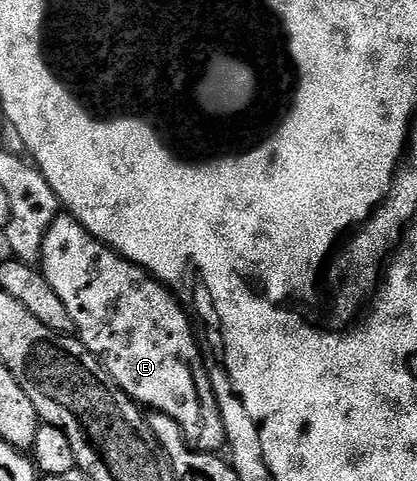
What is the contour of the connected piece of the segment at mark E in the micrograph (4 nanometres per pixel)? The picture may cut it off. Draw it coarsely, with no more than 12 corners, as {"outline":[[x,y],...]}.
{"outline":[[67,213],[38,267],[83,350],[193,451],[224,422],[180,300]]}

